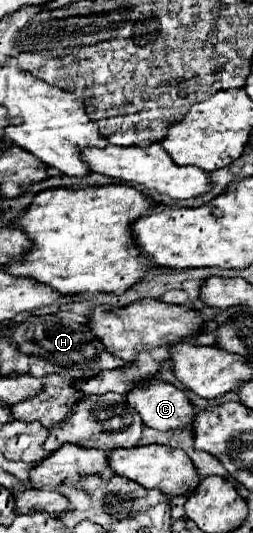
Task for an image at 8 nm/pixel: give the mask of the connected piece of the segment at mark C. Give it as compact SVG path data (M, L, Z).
M162 380L138 384L128 394L128 404L142 416L146 426L162 432L188 428L194 424L196 416L188 396Z

